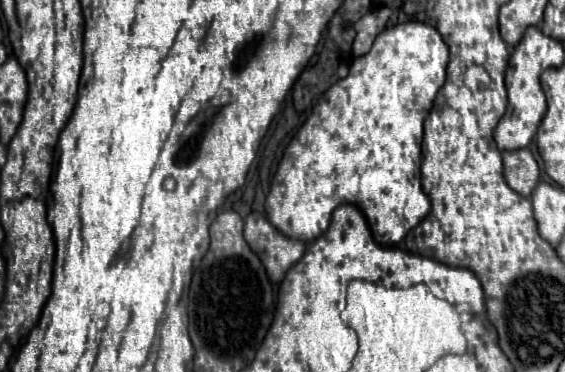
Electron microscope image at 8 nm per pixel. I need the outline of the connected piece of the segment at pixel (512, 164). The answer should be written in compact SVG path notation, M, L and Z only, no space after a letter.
M528 148L504 152L504 178L512 190L516 190L522 196L530 196L532 190L538 184L540 168Z

